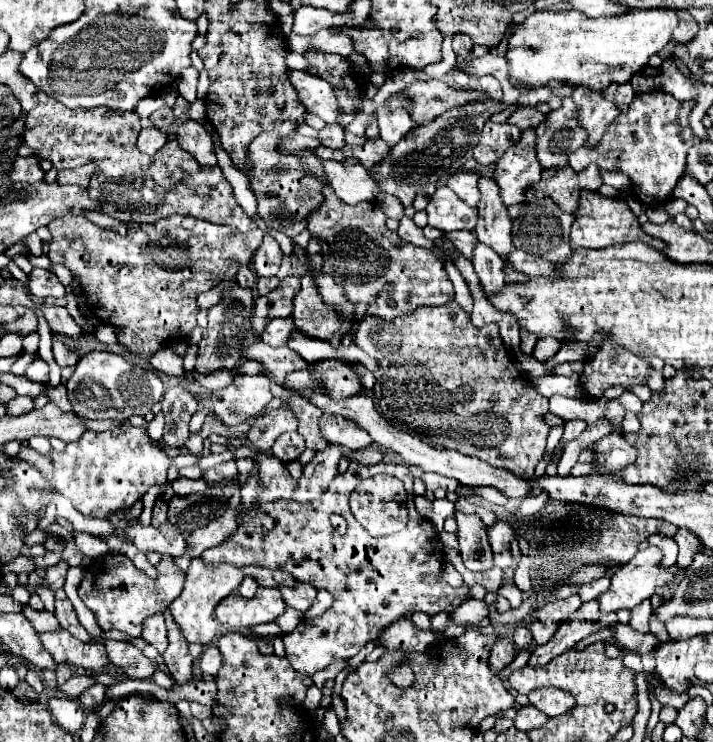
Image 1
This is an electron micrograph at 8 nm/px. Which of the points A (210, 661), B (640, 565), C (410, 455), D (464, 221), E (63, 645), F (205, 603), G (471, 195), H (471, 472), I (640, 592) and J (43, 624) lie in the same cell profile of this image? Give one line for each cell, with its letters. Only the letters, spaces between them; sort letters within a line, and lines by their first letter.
A
B I
C H
D
E
F
G
J

